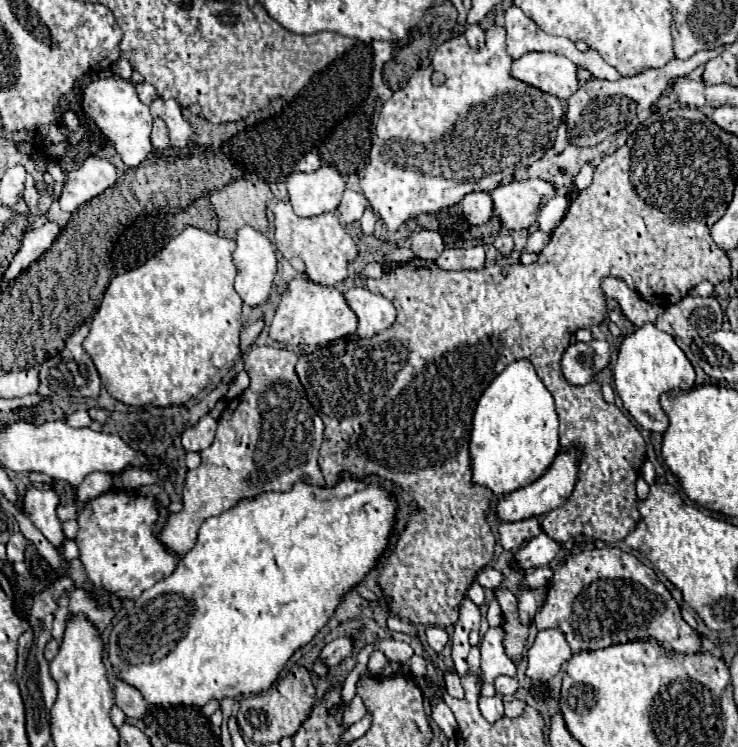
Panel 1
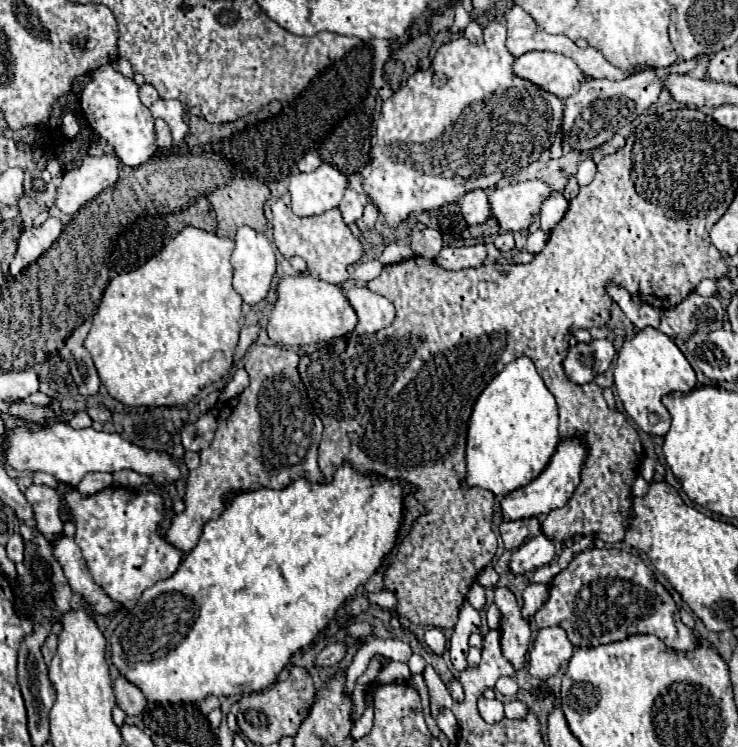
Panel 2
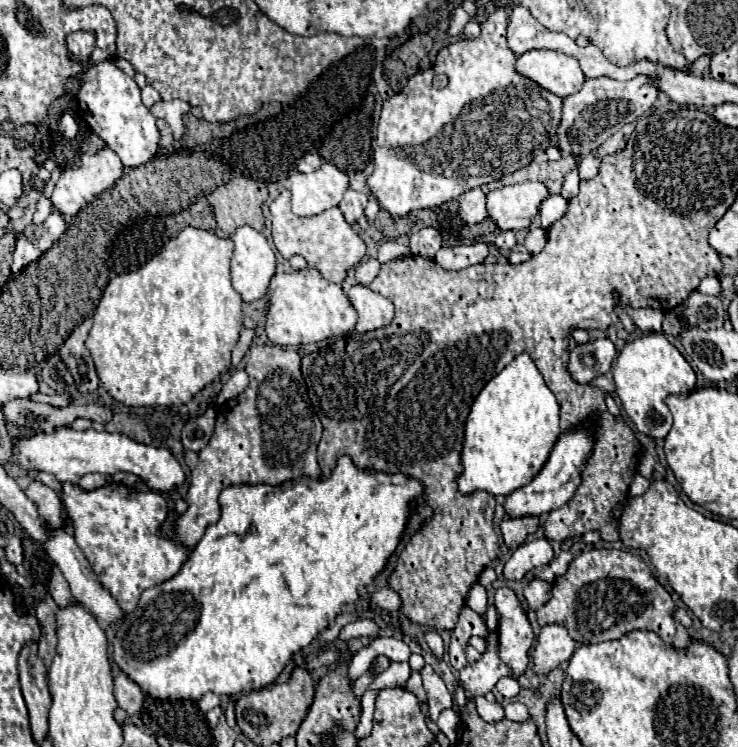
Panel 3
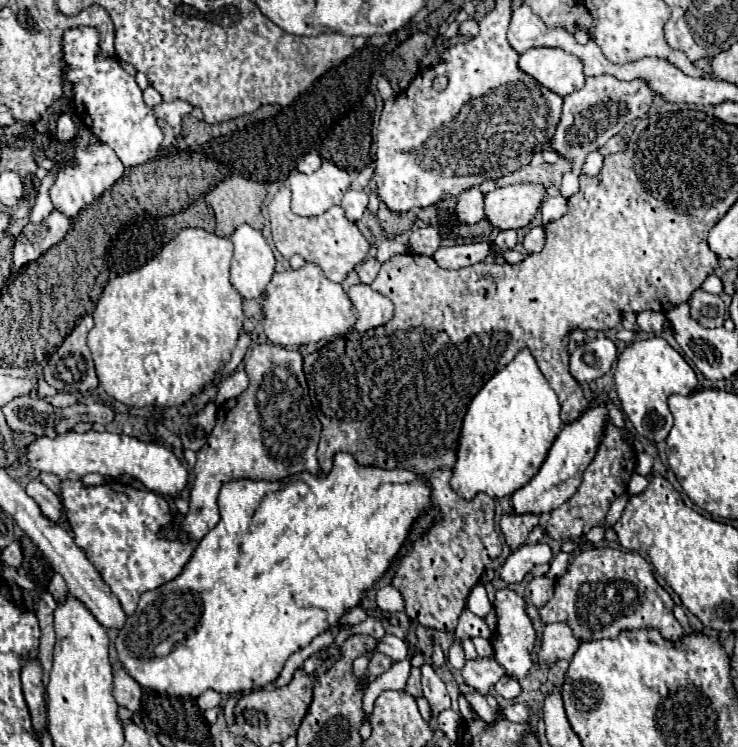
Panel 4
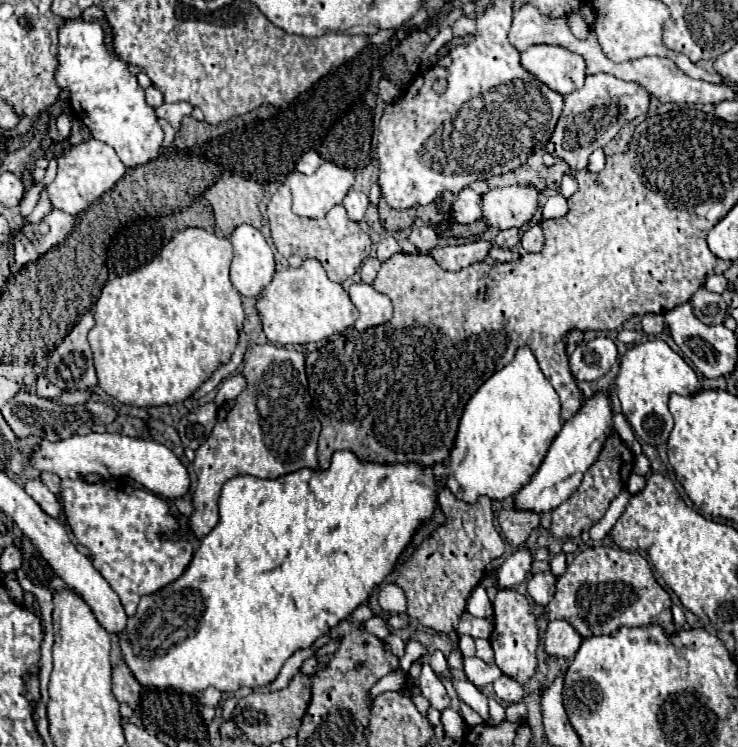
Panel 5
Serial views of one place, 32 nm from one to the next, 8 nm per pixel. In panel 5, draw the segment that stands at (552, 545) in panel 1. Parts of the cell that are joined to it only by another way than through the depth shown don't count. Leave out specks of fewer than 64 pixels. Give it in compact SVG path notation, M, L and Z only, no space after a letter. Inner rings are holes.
M540 546L536 550L532 548L520 548L516 550L512 556L508 556L504 560L504 564L498 570L498 582L502 588L510 588L516 586L524 580L524 576L530 572L532 562L536 560L550 560L550 552L548 548Z

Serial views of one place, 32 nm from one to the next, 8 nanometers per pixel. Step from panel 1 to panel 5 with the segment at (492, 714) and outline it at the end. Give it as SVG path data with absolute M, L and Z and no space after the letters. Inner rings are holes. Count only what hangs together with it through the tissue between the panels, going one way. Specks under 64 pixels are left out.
M454 680L454 688L460 696L460 700L464 700L474 712L478 712L482 716L484 722L490 720L490 710L488 710L488 698L468 680Z

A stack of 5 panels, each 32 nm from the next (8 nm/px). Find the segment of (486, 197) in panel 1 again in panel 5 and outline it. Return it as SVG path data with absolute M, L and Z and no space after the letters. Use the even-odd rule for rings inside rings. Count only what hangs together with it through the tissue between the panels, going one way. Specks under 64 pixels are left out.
M464 188L460 194L456 194L456 202L452 208L452 218L460 224L472 224L482 218L482 208L480 208L482 196L474 192L472 188Z

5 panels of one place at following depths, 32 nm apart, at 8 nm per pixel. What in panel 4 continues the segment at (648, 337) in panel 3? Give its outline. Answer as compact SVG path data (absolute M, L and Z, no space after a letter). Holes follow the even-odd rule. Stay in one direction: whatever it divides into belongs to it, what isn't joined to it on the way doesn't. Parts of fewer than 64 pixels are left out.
M660 336L634 340L632 344L628 344L618 358L614 380L622 410L634 424L636 432L646 436L650 442L666 440L672 428L672 414L666 404L668 396L672 392L692 394L698 388L698 380L690 364Z

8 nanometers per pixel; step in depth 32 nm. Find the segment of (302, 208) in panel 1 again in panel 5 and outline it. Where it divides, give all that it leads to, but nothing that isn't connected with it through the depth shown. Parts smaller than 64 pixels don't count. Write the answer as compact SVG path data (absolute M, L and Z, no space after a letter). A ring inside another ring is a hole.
M324 160L310 176L292 172L288 184L292 190L292 212L304 218L322 218L332 206L342 202L354 184L354 176L350 170Z

